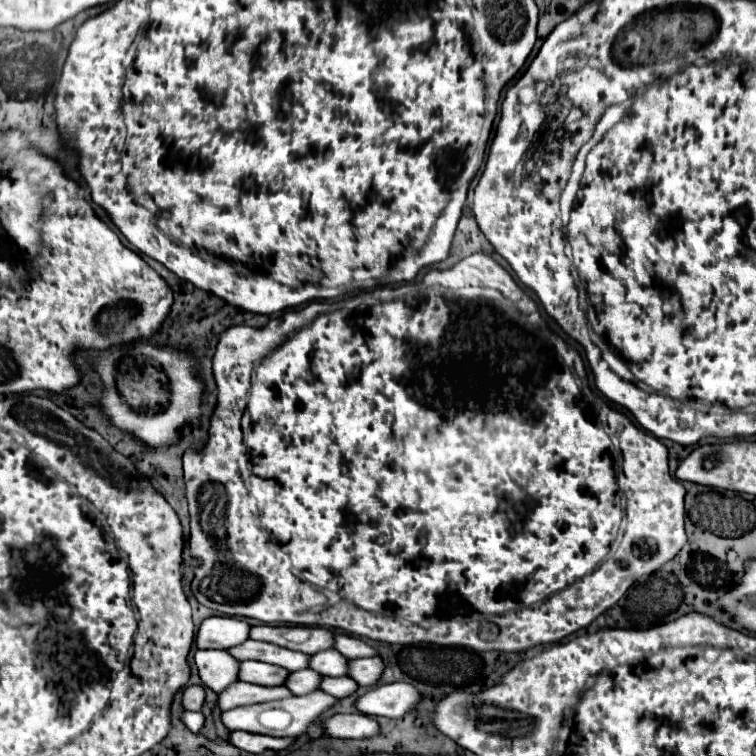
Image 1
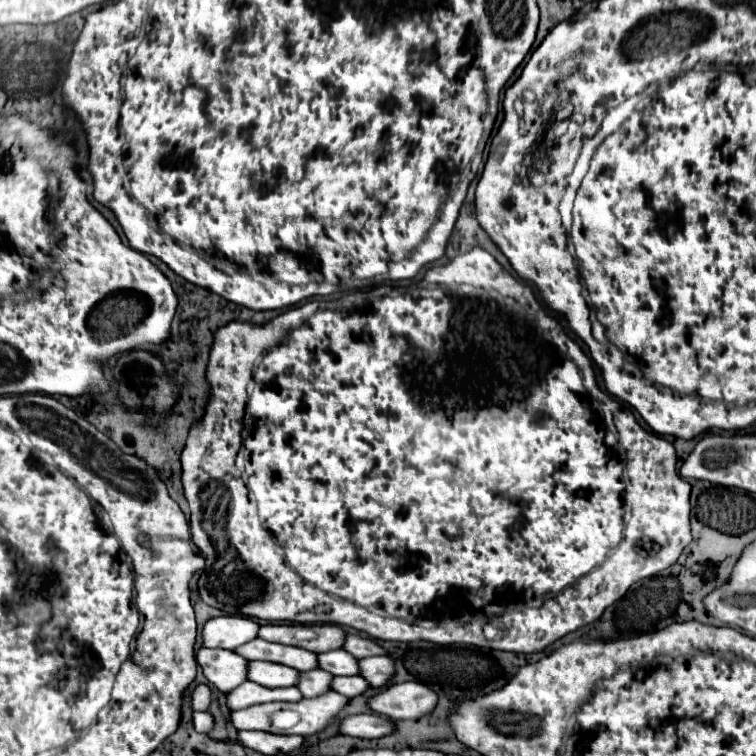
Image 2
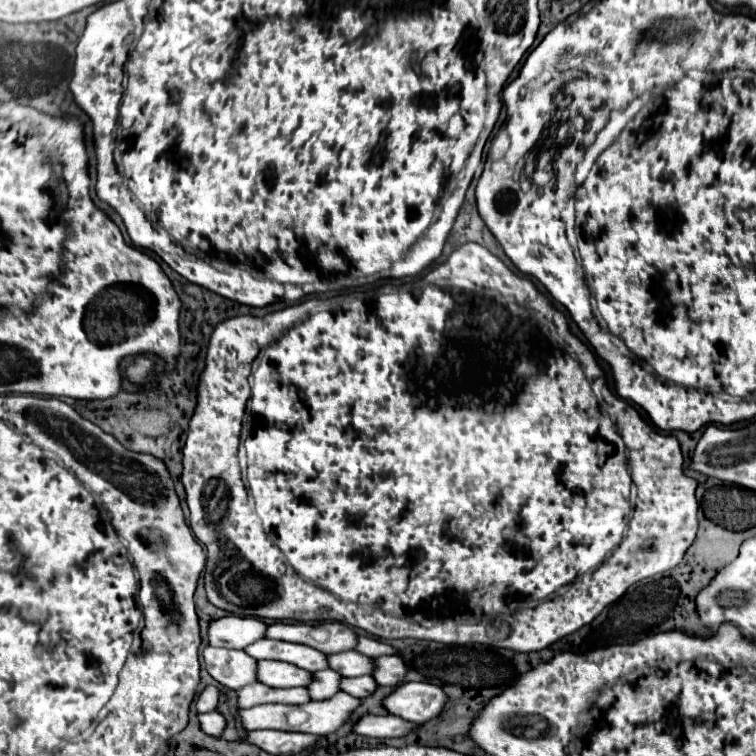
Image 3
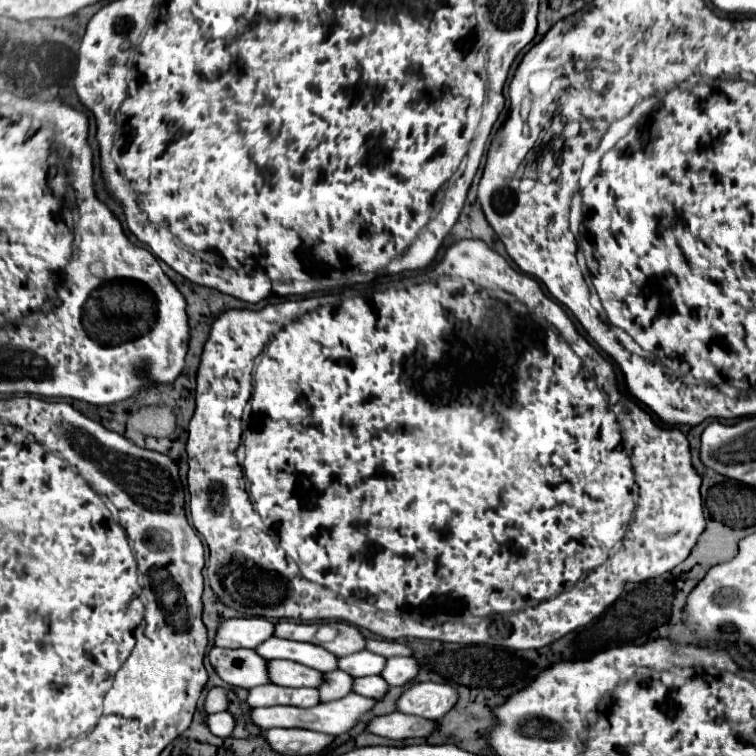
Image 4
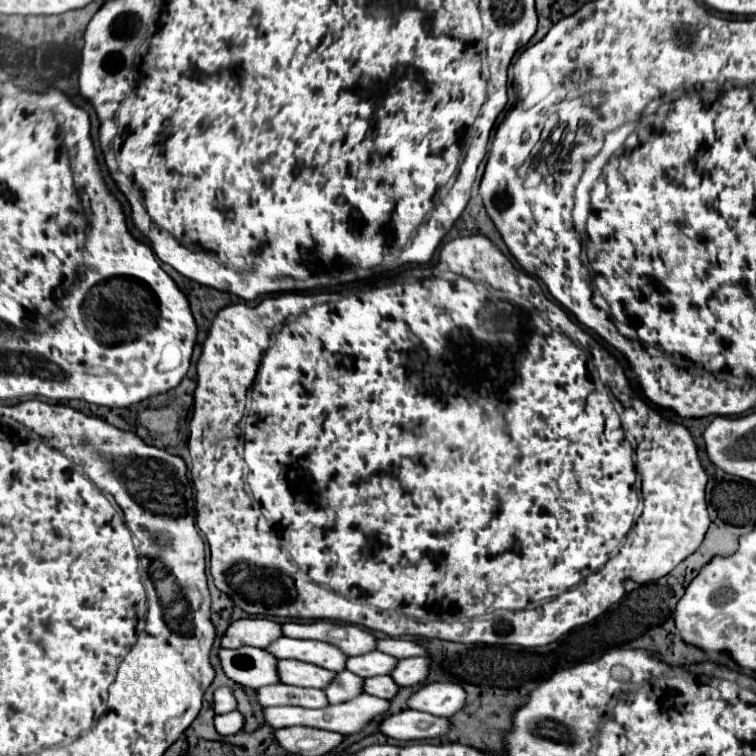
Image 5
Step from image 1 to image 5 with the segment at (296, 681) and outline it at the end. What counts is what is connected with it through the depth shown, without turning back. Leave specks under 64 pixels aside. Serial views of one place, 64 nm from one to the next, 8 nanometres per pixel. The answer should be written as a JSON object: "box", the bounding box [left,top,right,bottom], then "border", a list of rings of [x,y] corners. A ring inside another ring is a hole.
{"box":[326,670,364,704],"border":[[[344,670],[340,672],[334,682],[326,688],[326,696],[330,704],[340,704],[344,700],[352,700],[352,696],[360,696],[364,692],[364,680],[360,680],[356,674]]]}

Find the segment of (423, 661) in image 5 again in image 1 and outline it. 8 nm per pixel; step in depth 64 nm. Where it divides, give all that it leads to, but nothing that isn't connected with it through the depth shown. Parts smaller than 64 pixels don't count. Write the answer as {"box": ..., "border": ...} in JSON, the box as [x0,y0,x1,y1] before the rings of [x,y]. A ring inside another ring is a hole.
{"box":[348,656,386,686],"border":[[[380,656],[358,658],[358,660],[350,660],[348,676],[354,678],[360,686],[376,686],[376,682],[384,674],[384,668],[386,668],[386,664]]]}

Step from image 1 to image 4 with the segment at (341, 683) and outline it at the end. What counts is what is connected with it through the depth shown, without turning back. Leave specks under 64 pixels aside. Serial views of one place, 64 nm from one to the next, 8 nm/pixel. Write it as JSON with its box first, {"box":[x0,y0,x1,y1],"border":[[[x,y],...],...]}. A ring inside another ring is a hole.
{"box":[354,676,390,698],"border":[[[364,676],[364,678],[356,678],[354,680],[354,692],[368,696],[368,698],[384,698],[386,692],[390,690],[388,684],[384,684],[382,676]]]}

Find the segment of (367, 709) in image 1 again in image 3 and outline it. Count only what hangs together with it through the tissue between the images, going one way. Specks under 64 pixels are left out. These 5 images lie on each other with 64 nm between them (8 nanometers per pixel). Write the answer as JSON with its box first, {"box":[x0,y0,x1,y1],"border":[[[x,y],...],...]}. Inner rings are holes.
{"box":[384,682,448,724],"border":[[[406,682],[400,684],[384,700],[384,706],[388,708],[390,714],[422,724],[436,718],[446,706],[446,702],[448,702],[448,694],[444,692],[442,686],[430,682]]]}

